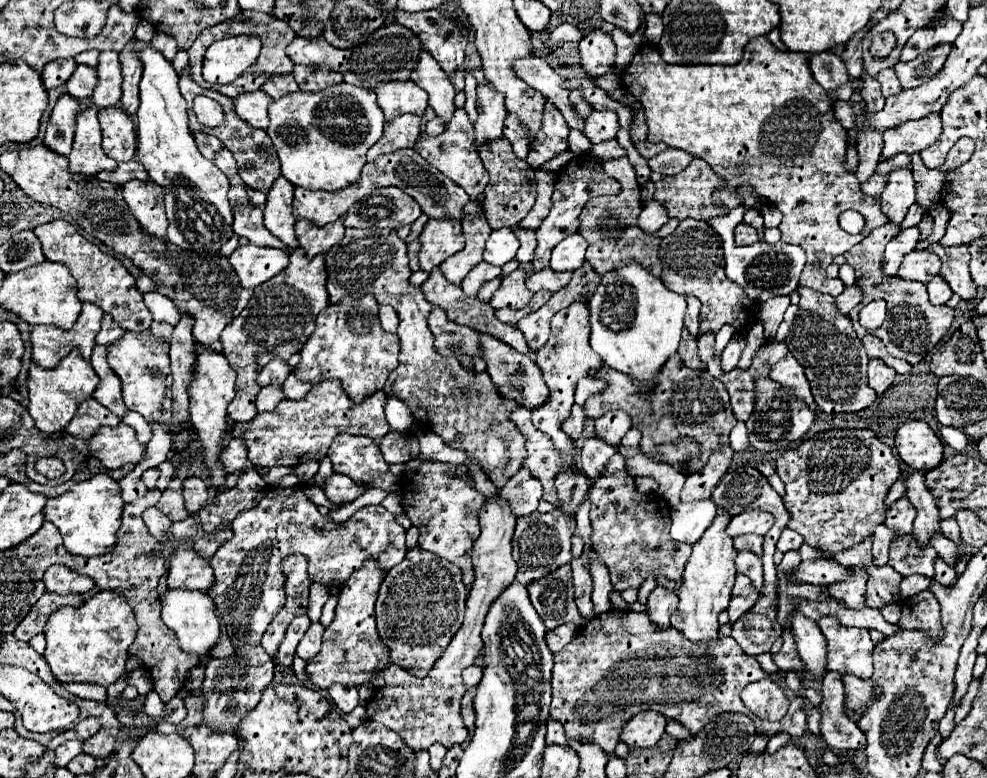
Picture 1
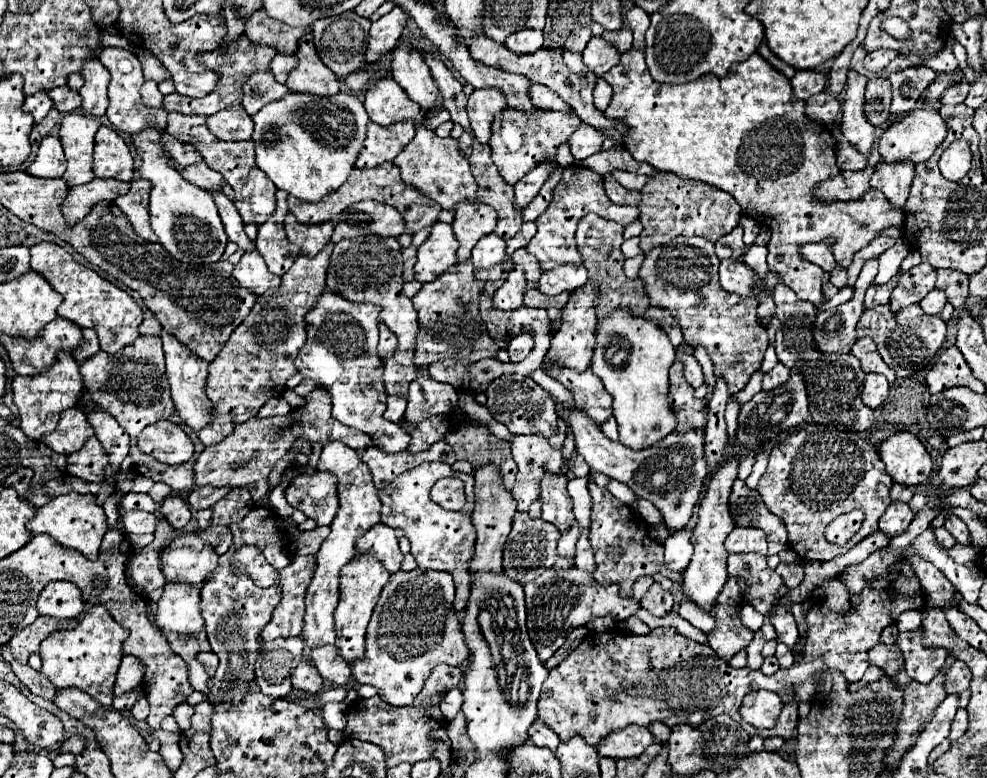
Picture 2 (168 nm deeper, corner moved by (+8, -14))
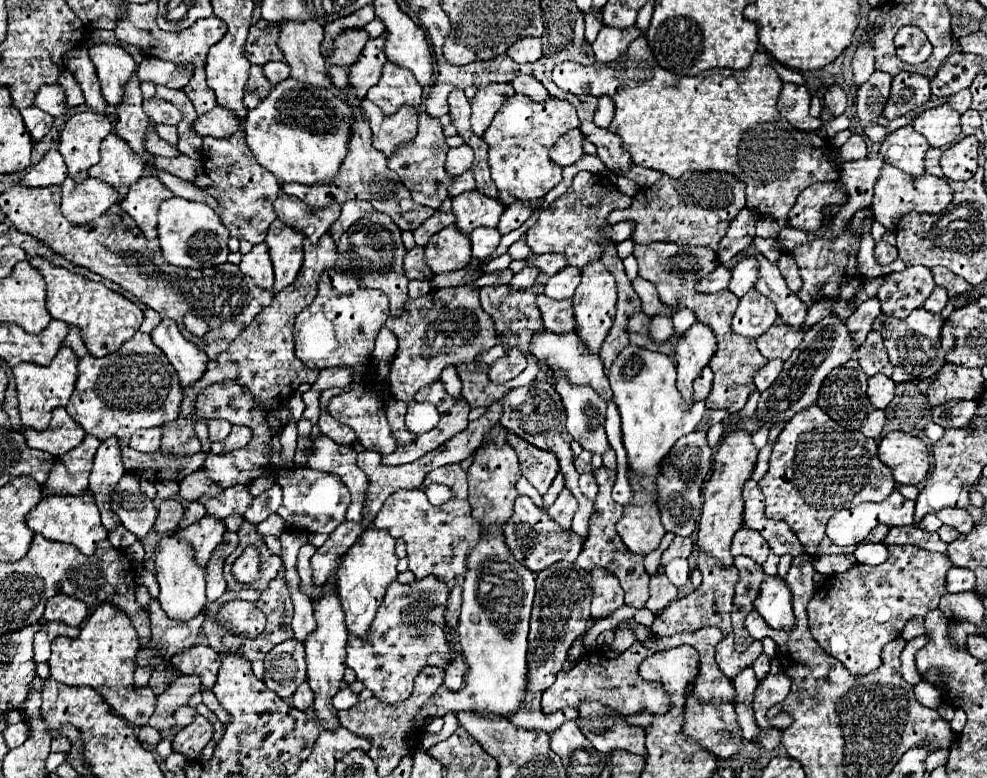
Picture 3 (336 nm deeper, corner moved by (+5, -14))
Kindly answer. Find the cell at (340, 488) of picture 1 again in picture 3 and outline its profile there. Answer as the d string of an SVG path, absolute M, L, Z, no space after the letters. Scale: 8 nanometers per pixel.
M291 469L275 479L283 487L283 503L277 513L287 521L287 527L307 529L311 533L333 533L343 521L349 507L349 491L337 475L311 469Z

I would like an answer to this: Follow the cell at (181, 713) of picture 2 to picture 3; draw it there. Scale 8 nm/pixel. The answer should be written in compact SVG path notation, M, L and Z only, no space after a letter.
M195 715L193 723L183 727L175 737L173 737L173 749L183 753L187 759L197 759L197 755L201 753L201 749L209 743L209 739L213 737L213 725L201 717Z

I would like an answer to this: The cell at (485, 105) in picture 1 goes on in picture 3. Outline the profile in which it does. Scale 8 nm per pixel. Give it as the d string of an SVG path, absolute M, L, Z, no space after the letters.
M491 83L477 89L477 95L471 99L471 127L473 133L483 137L489 123L493 121L499 107L515 93L511 83Z

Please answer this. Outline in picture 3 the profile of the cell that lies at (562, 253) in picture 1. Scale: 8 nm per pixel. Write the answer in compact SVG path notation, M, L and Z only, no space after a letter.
M563 267L563 271L555 273L545 283L543 293L551 299L567 299L567 297L573 297L579 283L581 283L581 271L575 267Z

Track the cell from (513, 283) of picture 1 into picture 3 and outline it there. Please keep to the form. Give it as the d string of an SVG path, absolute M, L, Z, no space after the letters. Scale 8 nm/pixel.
M525 267L525 269L521 269L519 273L513 275L509 287L511 287L511 291L529 289L535 283L535 277L537 277L537 269L535 267Z

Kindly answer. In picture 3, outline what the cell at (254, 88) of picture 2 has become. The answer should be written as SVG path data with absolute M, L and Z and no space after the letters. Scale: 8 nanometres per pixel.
M251 65L249 81L247 81L247 87L245 87L243 105L245 105L247 109L255 109L255 107L271 93L271 89L273 89L273 85L271 85L271 81L263 75L263 67Z

